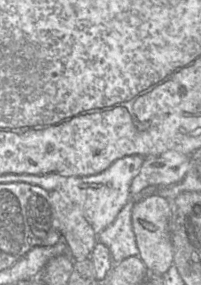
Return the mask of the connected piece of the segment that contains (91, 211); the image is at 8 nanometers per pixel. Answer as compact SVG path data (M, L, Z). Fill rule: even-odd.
M128 155L116 160L106 170L90 176L63 176L49 173L39 175L37 186L47 191L58 190L67 194L84 212L94 231L99 234L116 219L121 209L132 198L130 186L139 174L145 157Z

